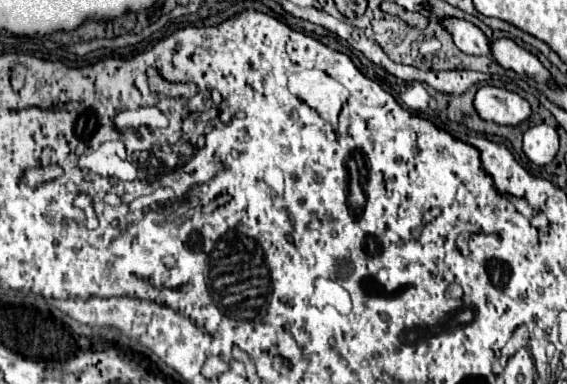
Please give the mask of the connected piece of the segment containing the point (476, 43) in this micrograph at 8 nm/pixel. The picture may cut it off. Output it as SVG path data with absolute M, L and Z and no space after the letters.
M438 17L438 23L452 35L456 47L470 55L490 55L490 41L486 35L466 19L458 17Z

